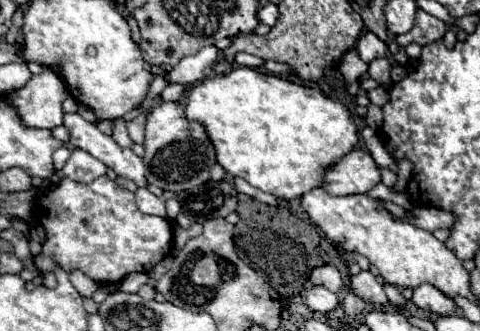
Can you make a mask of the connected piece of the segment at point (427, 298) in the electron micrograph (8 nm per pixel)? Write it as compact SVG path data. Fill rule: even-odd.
M429 283L419 285L413 291L413 299L411 301L417 307L421 307L425 311L431 311L431 313L437 313L437 315L451 315L457 309L457 305L455 305L455 301L451 297L447 297L445 293L441 293L437 287L433 287Z

